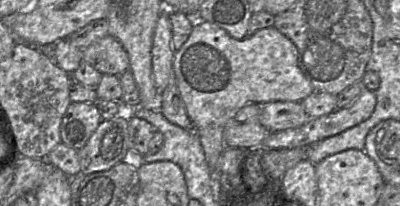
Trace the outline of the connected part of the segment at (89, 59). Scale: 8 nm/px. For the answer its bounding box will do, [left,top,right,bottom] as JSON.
[82,35,129,76]

